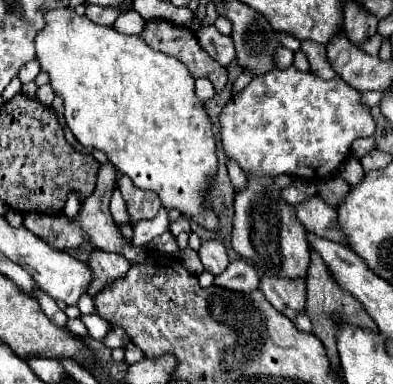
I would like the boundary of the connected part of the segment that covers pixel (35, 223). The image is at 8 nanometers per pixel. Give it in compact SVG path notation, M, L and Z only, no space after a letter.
M111 163L107 165L101 165L99 169L99 175L97 175L97 187L93 191L91 197L87 197L83 201L83 207L79 211L79 215L75 219L69 219L65 217L63 213L59 215L43 215L43 213L27 213L25 219L23 219L23 225L35 233L39 239L45 239L45 243L57 247L57 249L79 249L83 243L91 243L99 249L105 249L105 251L121 251L127 261L141 261L143 259L143 249L141 247L135 247L133 243L127 243L123 241L123 235L119 233L119 229L115 227L113 223L113 217L109 213L109 199L111 199L111 191L113 191L113 185L117 181L117 171Z

